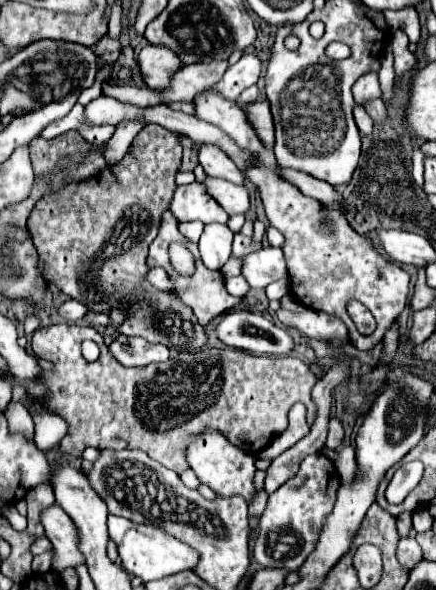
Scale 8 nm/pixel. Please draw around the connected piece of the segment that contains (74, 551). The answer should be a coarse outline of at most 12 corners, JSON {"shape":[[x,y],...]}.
{"shape":[[57,504],[41,512],[53,572],[85,562],[77,526]]}

